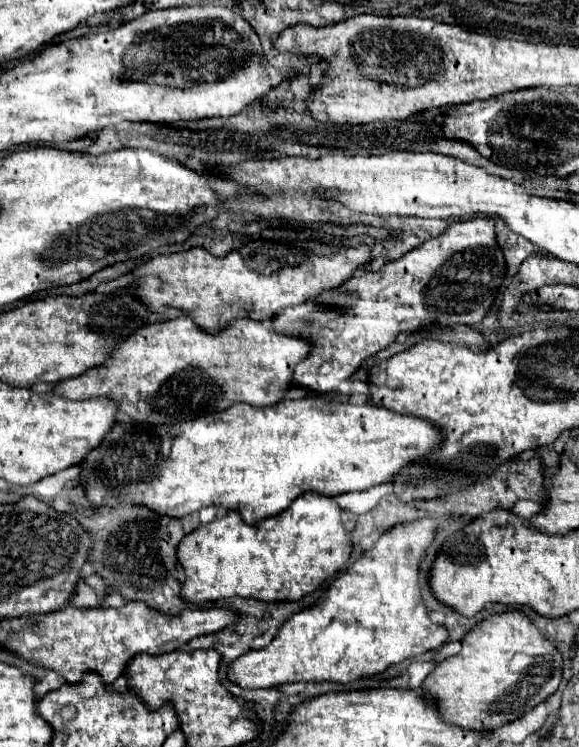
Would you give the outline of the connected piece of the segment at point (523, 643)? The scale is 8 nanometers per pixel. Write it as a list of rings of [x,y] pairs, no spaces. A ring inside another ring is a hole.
[[[507,611],[481,621],[471,633],[465,635],[461,643],[463,649],[457,655],[443,659],[441,665],[437,665],[423,683],[423,691],[427,695],[439,697],[439,711],[449,723],[465,729],[497,729],[545,701],[561,685],[563,657],[559,649],[553,647],[547,637],[543,637],[543,633],[523,611]]]

